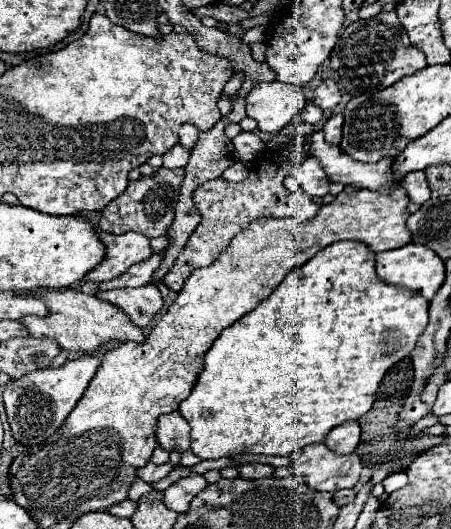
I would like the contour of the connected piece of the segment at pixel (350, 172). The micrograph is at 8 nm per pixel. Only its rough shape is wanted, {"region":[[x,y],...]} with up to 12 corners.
{"region":[[312,134],[310,156],[330,182],[356,190],[392,190],[388,162],[354,162],[340,146]]}

